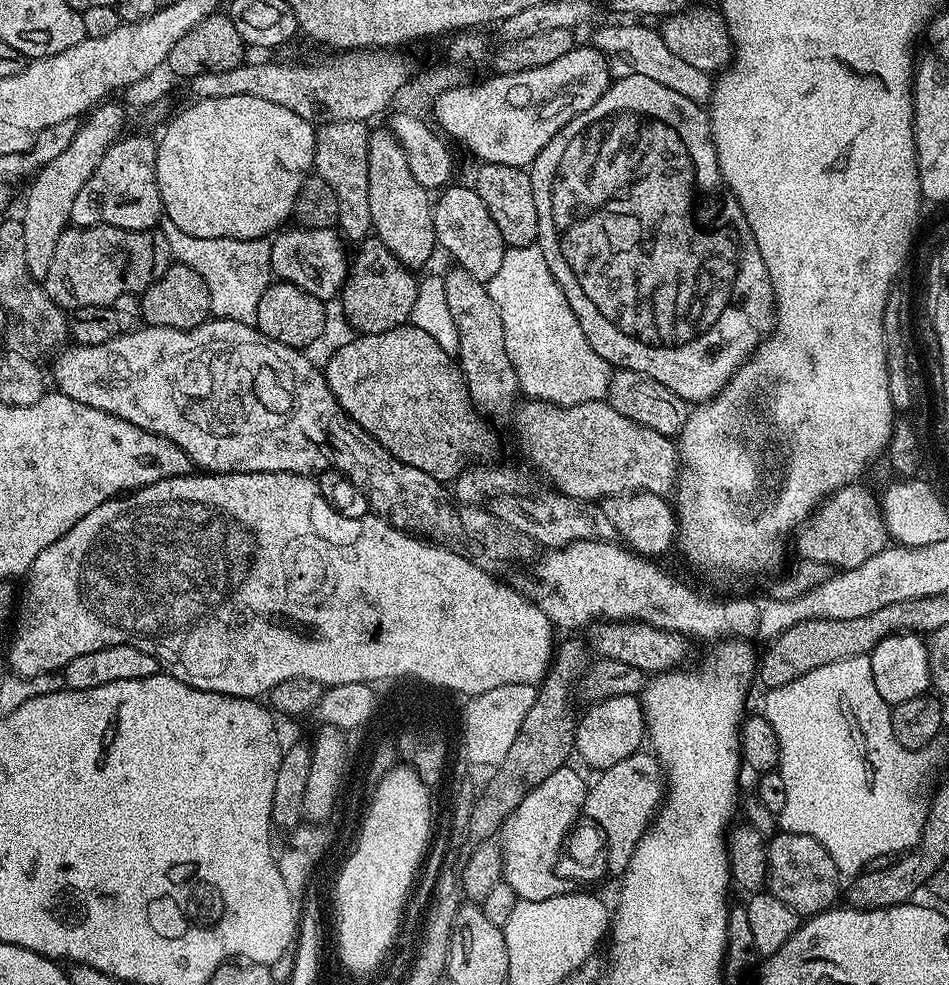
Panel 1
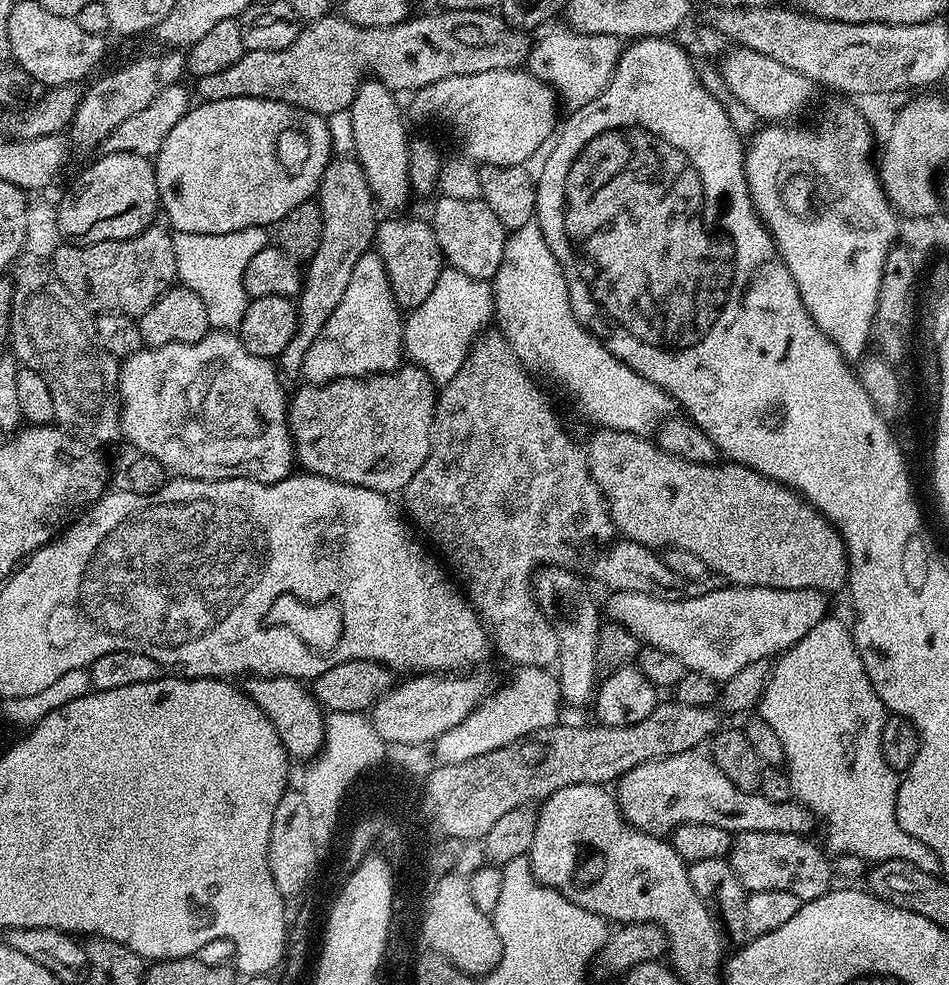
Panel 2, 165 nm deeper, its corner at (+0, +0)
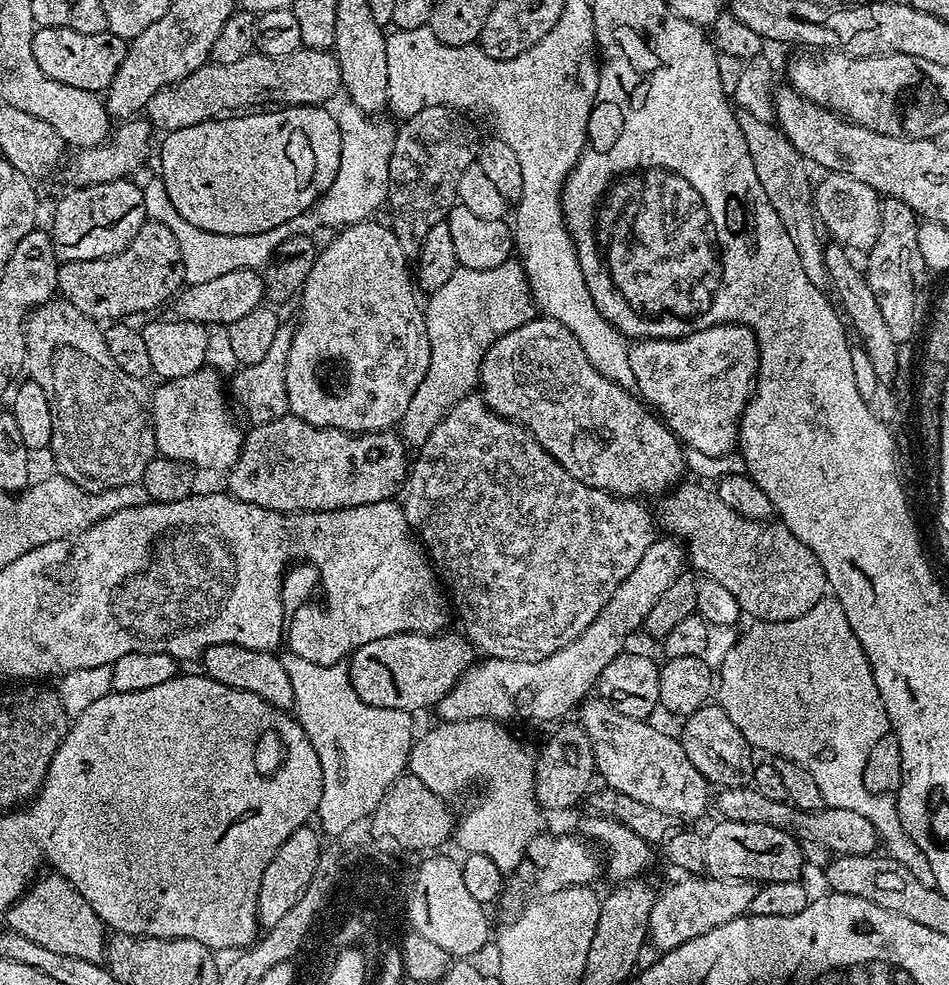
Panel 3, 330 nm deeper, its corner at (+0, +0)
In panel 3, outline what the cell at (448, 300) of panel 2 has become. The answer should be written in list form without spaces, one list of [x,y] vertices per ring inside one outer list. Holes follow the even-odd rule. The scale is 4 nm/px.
[[[509,258],[502,266],[494,266],[494,270],[470,270],[457,267],[450,279],[438,286],[427,297],[423,305],[426,334],[430,338],[430,364],[422,382],[418,382],[418,390],[414,390],[414,398],[410,398],[410,406],[400,419],[398,432],[405,441],[422,442],[430,438],[430,430],[438,426],[448,410],[462,398],[473,395],[474,389],[480,382],[480,367],[484,361],[486,350],[499,336],[522,326],[534,319],[534,301],[532,291],[528,289],[528,279],[519,259]]]

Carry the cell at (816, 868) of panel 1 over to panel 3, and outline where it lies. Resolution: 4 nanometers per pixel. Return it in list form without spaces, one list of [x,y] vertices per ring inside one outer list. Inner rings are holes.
[[[721,819],[704,836],[704,872],[713,880],[738,878],[760,884],[794,882],[806,871],[801,841],[791,832],[758,822]]]

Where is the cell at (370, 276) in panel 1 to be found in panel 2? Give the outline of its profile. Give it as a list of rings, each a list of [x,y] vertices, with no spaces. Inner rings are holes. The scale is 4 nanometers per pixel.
[[[381,219],[376,225],[374,251],[382,258],[394,298],[404,310],[417,308],[422,306],[422,302],[426,302],[430,290],[434,290],[434,285],[446,266],[444,255],[438,246],[438,238],[427,219]]]

